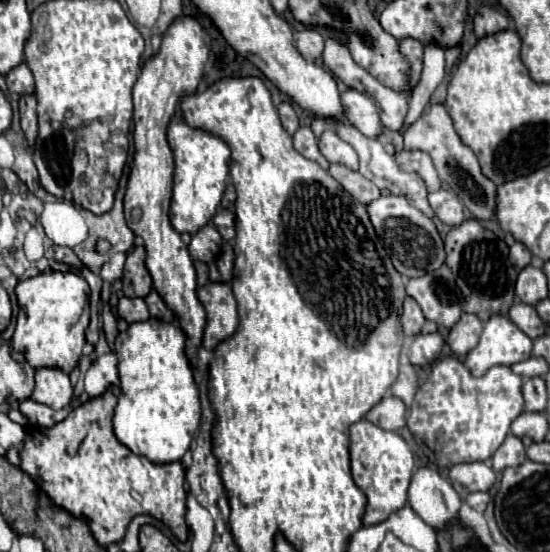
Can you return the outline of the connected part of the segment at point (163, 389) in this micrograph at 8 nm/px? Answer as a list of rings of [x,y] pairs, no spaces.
[[[158,318],[134,322],[116,338],[122,396],[114,412],[114,434],[134,454],[150,462],[180,460],[200,426],[198,388],[184,356],[184,342],[180,326]]]

